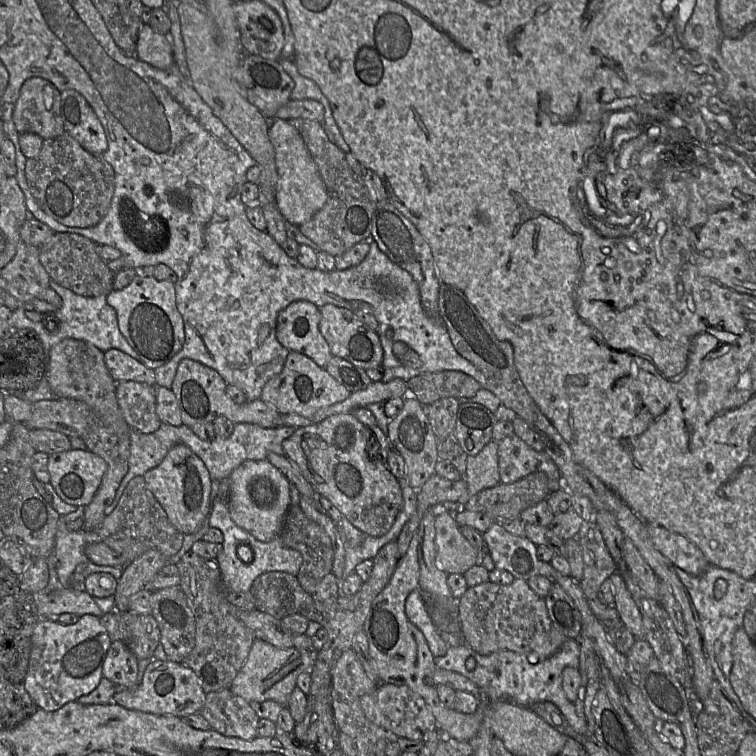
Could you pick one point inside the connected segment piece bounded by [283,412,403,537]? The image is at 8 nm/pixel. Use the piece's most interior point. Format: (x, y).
(333, 455)

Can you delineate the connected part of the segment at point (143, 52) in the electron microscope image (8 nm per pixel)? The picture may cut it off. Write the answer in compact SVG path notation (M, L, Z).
M144 23L139 33L136 57L160 70L170 69L175 65L170 34L160 34L150 24Z

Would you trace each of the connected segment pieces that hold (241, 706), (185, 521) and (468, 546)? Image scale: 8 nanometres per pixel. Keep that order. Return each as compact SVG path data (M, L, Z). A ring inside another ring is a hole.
M230 689L206 694L204 706L198 713L208 721L212 730L222 735L238 737L245 740L252 740L257 737L257 725L260 718L250 703L234 695Z
M174 446L162 462L143 475L147 487L182 534L194 533L211 511L212 480L203 461L187 446Z
M439 511L435 516L436 561L447 574L464 574L480 564L482 552L475 548L461 533L454 515Z

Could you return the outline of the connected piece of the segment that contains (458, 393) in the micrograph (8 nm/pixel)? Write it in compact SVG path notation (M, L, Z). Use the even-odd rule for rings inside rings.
M455 370L423 372L412 377L407 386L424 407L442 398L468 399L481 388L470 375Z

